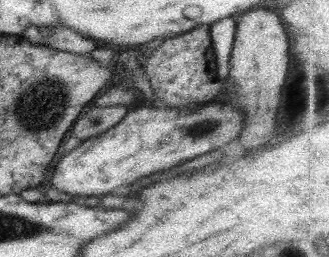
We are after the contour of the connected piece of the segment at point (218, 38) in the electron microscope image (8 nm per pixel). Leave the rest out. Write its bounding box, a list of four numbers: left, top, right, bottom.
[209,17,235,79]

